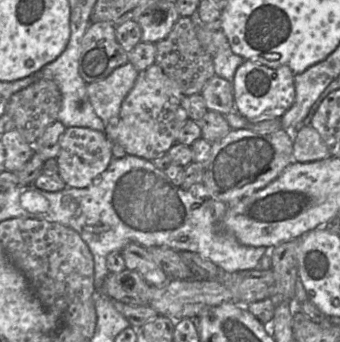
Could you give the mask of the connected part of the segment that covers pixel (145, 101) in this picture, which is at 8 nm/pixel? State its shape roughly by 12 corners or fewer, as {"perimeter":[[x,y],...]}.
{"perimeter":[[154,63],[106,125],[126,155],[168,153],[190,119]]}

